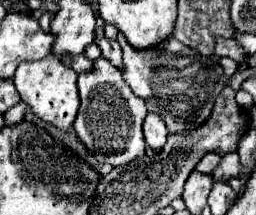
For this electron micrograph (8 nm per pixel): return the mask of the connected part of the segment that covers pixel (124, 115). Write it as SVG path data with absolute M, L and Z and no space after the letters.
M98 57L92 71L78 75L78 91L80 109L74 121L74 131L80 141L102 159L98 163L112 163L114 167L118 167L136 157L142 157L146 149L142 137L142 121L148 111L146 103L140 101L140 97L132 93L132 89L128 89L120 69L108 63L108 59Z

